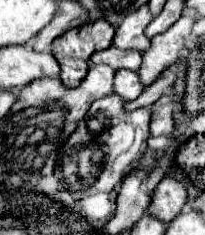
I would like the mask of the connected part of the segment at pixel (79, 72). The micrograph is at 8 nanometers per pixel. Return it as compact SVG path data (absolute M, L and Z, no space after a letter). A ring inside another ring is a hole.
M87 21L53 41L51 53L61 65L59 79L65 87L77 87L89 69L89 59L95 51L111 47L115 29L107 21Z

